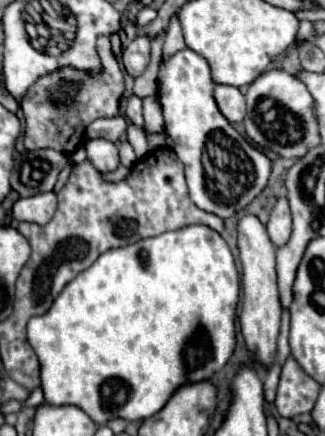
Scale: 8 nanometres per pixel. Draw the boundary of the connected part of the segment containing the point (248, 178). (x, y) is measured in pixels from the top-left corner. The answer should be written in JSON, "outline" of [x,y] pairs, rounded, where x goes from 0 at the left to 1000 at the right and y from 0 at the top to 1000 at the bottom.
{"outline":[[[578,108],[548,117],[523,131],[511,149],[492,149],[492,236],[505,255],[511,278],[511,305],[535,319],[535,351],[572,383],[572,415],[585,456],[615,475],[622,484],[658,489],[683,502],[708,502],[714,493],[738,489],[751,475],[763,475],[825,424],[831,397],[837,397],[837,369],[769,323],[757,323],[671,255],[665,232],[652,222],[652,209],[665,190],[652,186],[646,154],[628,131],[603,126]]]}

